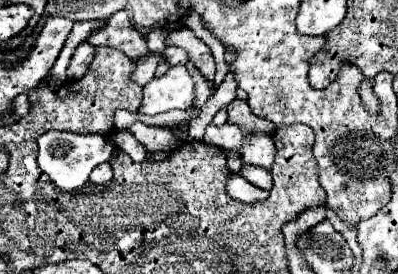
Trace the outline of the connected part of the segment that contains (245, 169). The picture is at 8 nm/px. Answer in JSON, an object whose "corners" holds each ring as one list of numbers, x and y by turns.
{"corners":[[244,163,240,169,240,175,260,189,266,189,266,191,272,189,272,175,270,175,270,171,266,171,262,167,254,167,254,165]]}

